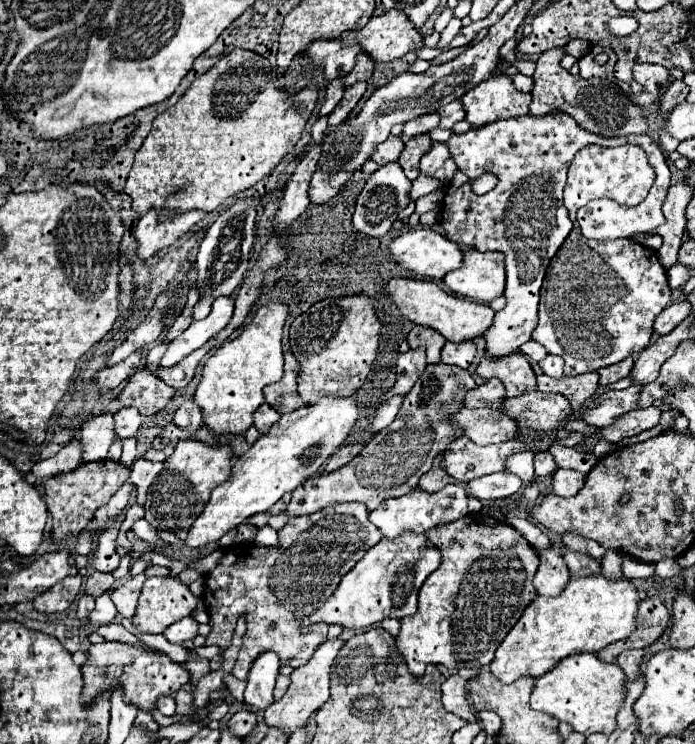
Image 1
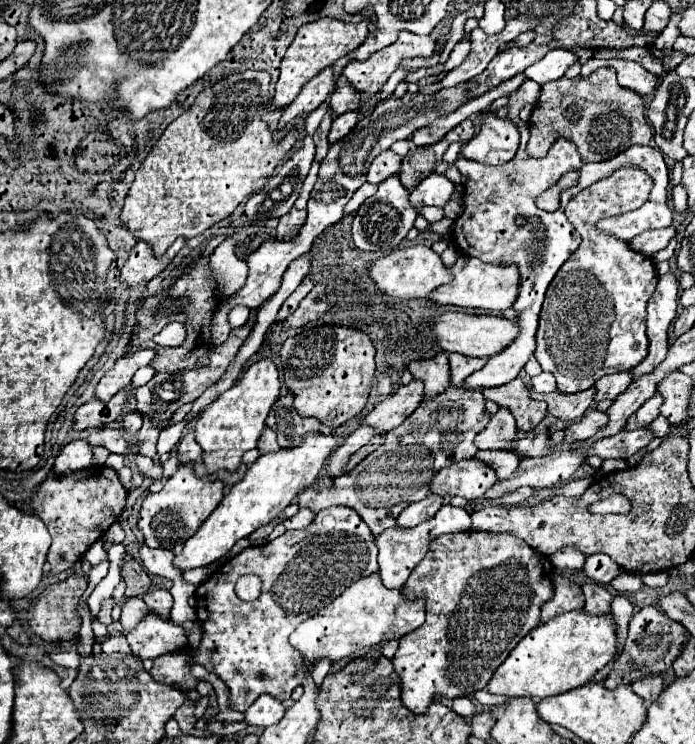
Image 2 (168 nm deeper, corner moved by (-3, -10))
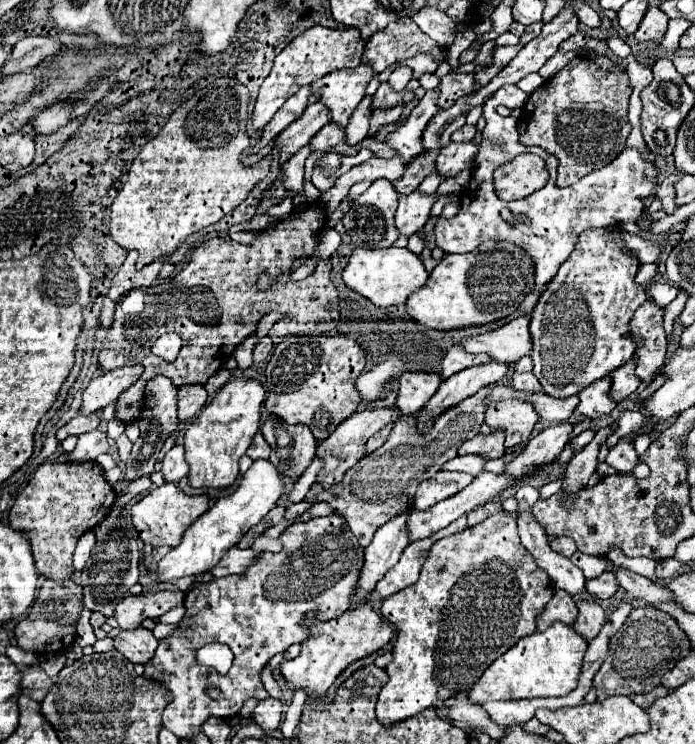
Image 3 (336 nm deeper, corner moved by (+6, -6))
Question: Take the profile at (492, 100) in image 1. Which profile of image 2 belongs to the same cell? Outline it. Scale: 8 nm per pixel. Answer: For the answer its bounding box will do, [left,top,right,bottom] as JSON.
[460,113,520,165]

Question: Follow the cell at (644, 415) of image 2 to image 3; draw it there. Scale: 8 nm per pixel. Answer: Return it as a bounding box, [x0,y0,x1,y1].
[563,421,619,493]

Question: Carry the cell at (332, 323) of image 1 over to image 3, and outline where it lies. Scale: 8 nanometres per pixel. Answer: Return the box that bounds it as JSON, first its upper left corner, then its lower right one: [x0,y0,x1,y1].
[265,335,365,441]

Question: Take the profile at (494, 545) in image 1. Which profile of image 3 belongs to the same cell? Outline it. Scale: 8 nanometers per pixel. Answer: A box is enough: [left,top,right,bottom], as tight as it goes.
[377,513,553,727]

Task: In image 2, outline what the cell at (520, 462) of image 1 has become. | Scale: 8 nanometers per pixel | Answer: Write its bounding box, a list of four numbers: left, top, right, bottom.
[474,451,520,479]

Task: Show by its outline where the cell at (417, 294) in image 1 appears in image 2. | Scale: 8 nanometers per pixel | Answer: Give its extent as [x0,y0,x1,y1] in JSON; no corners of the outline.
[434,313,520,357]

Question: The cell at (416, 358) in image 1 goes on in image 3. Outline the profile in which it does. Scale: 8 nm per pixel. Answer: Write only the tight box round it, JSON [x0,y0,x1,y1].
[317,407,401,487]

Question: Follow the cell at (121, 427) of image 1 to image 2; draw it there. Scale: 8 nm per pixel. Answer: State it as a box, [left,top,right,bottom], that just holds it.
[86,427,128,453]

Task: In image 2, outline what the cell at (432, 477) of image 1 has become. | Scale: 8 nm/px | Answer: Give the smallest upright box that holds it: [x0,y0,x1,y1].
[398,495,442,529]

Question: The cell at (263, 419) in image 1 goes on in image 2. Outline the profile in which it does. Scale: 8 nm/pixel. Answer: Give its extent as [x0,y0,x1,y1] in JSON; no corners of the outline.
[258,427,280,453]

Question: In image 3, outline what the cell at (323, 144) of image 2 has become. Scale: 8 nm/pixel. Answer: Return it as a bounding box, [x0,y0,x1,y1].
[281,145,311,193]

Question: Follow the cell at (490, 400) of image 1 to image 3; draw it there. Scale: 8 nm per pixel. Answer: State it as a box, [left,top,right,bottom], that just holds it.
[459,431,505,459]

